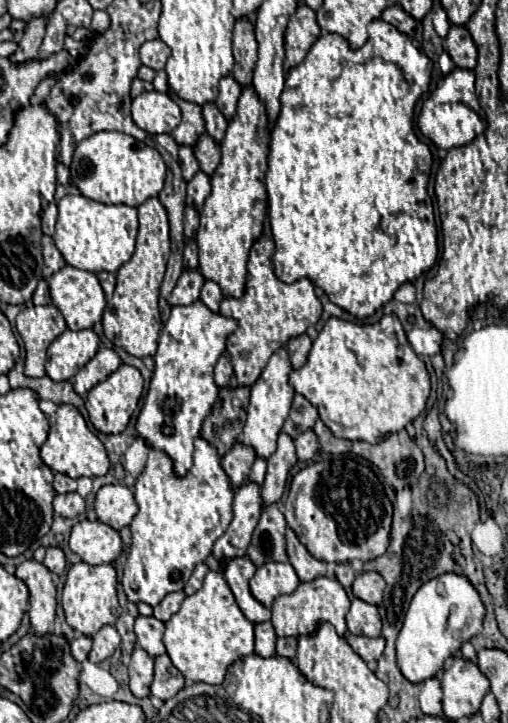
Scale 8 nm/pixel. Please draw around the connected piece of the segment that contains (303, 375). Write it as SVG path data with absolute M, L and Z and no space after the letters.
M395 314L375 324L355 324L329 318L307 356L307 362L289 374L295 392L317 406L325 426L347 440L379 442L385 434L403 430L423 410L429 396L429 372L413 352Z

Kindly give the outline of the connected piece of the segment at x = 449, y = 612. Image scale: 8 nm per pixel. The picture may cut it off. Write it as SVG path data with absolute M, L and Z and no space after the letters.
M443 574L423 584L413 596L403 628L397 636L397 666L401 674L413 684L433 678L445 660L459 652L463 642L483 630L483 616L485 606L465 576Z

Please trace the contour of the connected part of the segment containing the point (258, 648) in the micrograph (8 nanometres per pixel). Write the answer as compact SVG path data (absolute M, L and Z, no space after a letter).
M271 622L255 624L255 654L257 656L273 656L275 640L277 640L277 634L275 634Z

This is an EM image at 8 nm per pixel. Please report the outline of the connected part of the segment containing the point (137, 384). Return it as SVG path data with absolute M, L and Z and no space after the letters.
M121 364L113 374L109 374L103 382L99 382L97 386L93 386L87 392L85 408L89 412L91 424L99 432L105 432L105 434L119 434L119 432L123 432L125 426L131 420L131 414L137 408L141 392L143 392L143 376L141 376L141 372L135 366Z

